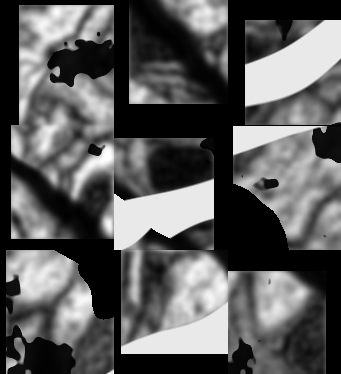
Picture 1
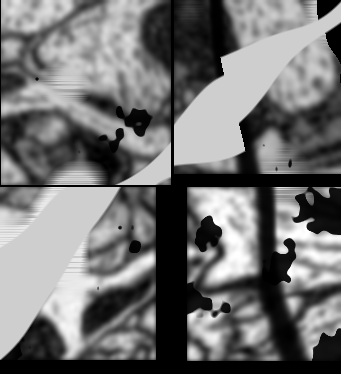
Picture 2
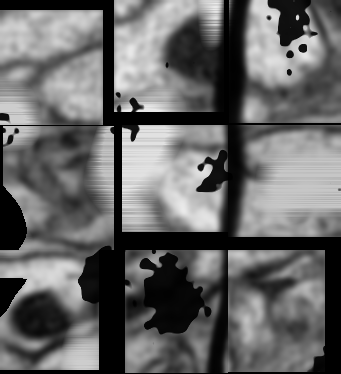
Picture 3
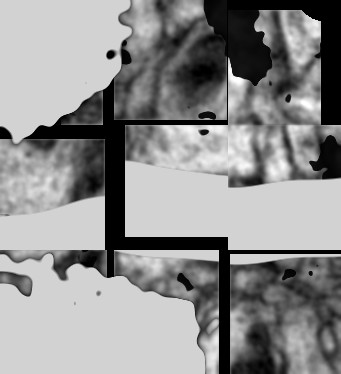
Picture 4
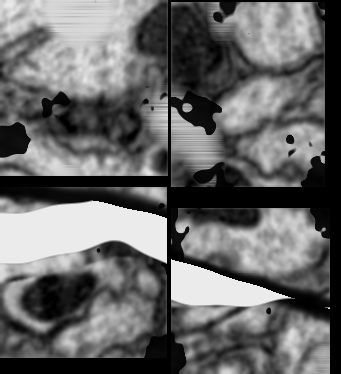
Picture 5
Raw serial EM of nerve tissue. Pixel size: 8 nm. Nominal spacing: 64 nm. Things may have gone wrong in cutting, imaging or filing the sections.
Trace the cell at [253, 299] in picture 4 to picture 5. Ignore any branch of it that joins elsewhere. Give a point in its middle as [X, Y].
[46, 287]

